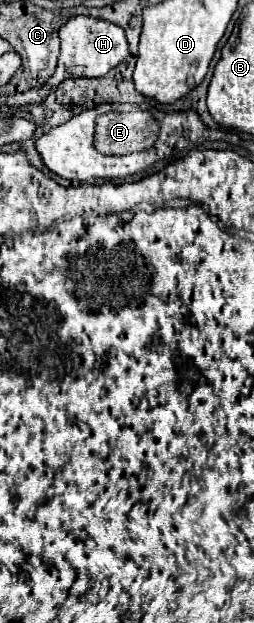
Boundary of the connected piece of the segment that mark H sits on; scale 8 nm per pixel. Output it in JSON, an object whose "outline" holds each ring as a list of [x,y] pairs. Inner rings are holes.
{"outline":[[[88,16],[70,18],[60,28],[60,40],[62,40],[62,48],[60,48],[58,66],[56,66],[56,72],[52,74],[52,78],[48,80],[48,86],[52,90],[66,78],[78,78],[78,76],[98,78],[98,76],[104,76],[110,68],[116,68],[130,54],[124,30],[112,22],[98,20],[98,18],[88,18]]]}

